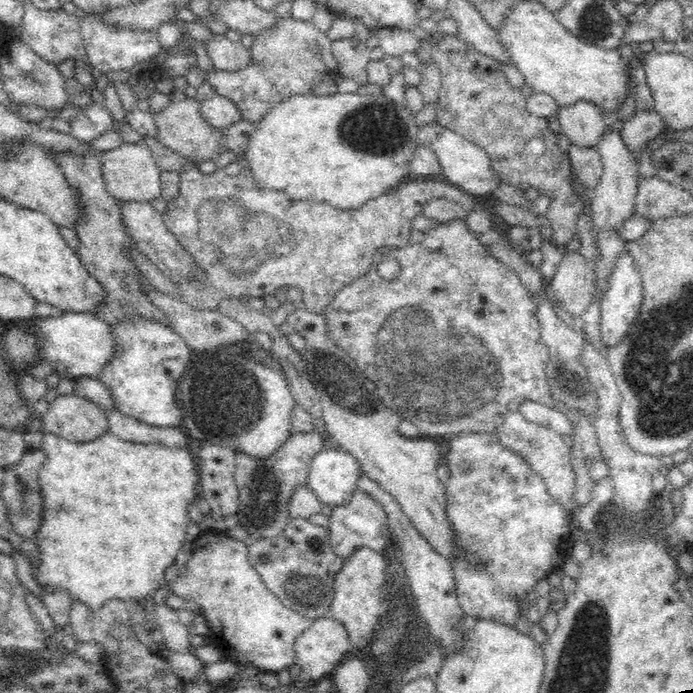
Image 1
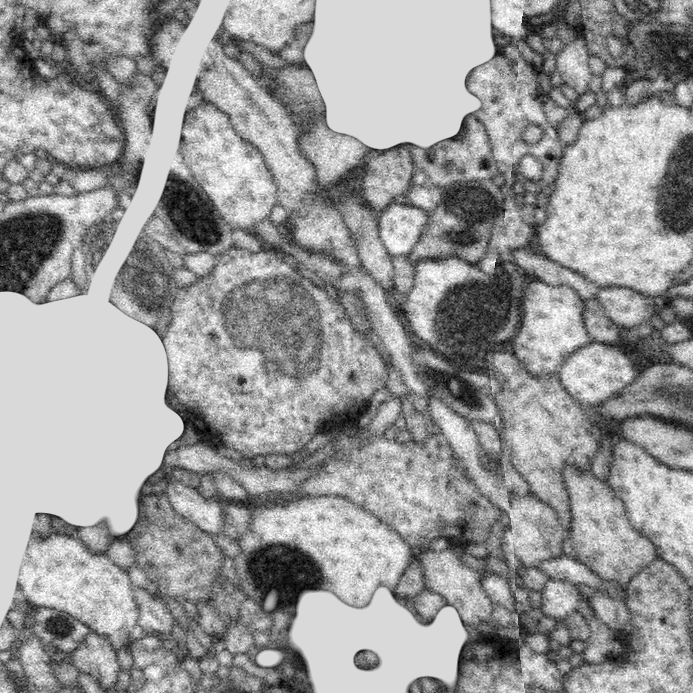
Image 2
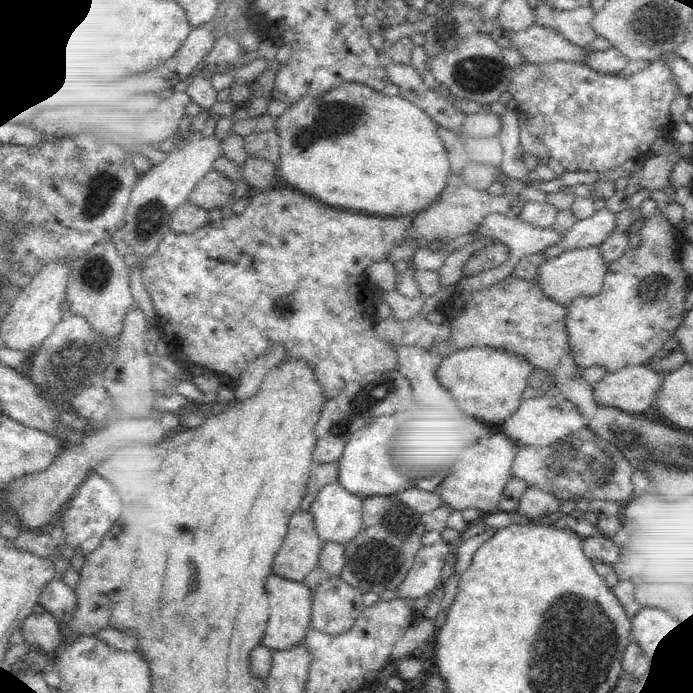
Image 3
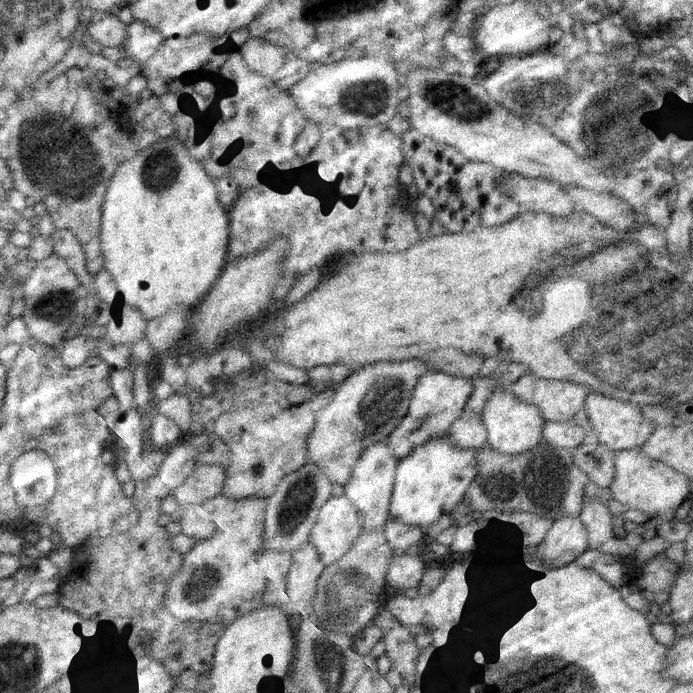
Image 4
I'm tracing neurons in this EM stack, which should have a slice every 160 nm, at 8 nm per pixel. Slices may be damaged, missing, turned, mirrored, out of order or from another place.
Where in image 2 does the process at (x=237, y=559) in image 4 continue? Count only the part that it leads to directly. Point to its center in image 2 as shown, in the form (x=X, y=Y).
(x=602, y=538)

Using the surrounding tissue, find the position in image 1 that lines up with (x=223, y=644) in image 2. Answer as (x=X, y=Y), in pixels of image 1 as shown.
(x=437, y=47)

